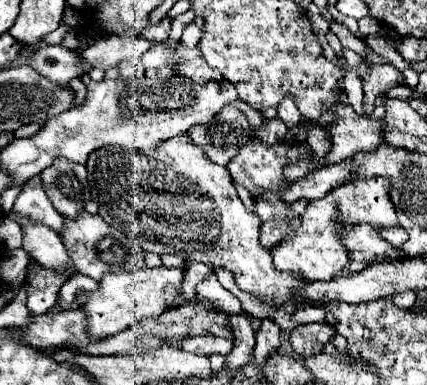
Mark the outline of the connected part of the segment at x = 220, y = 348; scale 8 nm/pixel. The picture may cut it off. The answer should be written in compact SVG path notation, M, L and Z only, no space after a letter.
M194 336L182 342L182 350L188 350L192 354L200 354L200 356L210 356L214 352L218 354L226 354L232 348L232 338L220 338L220 336Z

